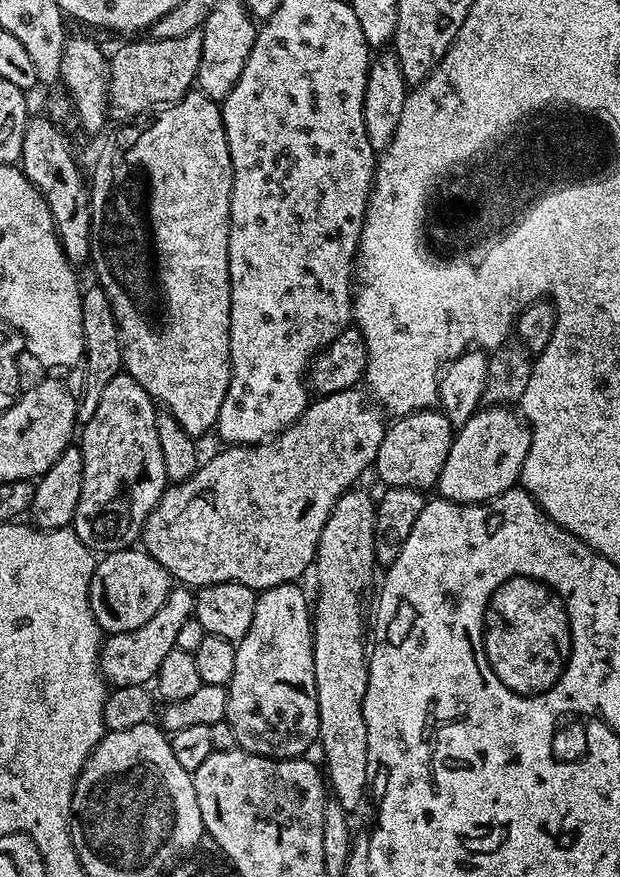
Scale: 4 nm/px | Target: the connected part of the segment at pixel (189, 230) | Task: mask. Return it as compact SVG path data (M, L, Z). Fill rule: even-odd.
M189 90L176 103L157 107L127 124L130 125L101 146L92 176L90 172L93 232L90 262L94 264L112 310L111 319L120 337L125 373L171 413L191 437L199 438L215 427L232 373L229 362L232 303L228 273L232 159L226 142L224 114L221 105L204 92ZM154 274L162 280L162 288L167 293L168 329L165 332L144 328L144 322L133 311L130 298L124 292L126 282L132 286L132 280L150 280Z

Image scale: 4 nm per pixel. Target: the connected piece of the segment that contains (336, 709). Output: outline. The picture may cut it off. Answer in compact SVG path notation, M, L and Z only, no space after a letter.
M349 490L341 494L341 496L337 496L336 504L332 508L332 513L330 514L330 518L326 518L326 526L322 526L322 534L320 535L320 541L318 542L318 546L316 547L316 559L314 561L314 573L316 572L316 584L320 589L317 590L316 596L314 592L314 615L312 616L312 653L314 654L314 682L316 683L316 697L318 698L318 722L320 723L320 739L318 741L318 748L321 748L324 751L324 762L328 766L328 772L326 768L326 780L330 785L330 790L332 790L335 794L335 799L340 802L341 806L345 809L348 814L354 813L356 807L359 806L360 803L364 800L364 791L368 788L368 768L370 772L370 761L368 758L368 735L366 734L366 718L364 717L364 699L366 698L366 686L368 685L368 658L370 655L369 649L366 647L366 640L364 644L364 595L368 592L368 587L372 584L372 575L378 571L378 565L376 562L376 506L373 500L373 497L368 497L364 492L356 492L357 490Z

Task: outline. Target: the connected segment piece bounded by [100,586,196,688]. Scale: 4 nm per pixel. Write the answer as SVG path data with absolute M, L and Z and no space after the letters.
M176 586L168 593L166 602L162 602L158 614L154 614L154 618L150 618L150 622L146 622L146 626L138 626L138 630L130 630L129 632L111 633L100 645L100 675L104 677L109 685L117 688L124 686L151 685L156 679L158 670L162 666L166 654L170 654L170 650L174 650L178 642L178 630L182 630L182 626L187 620L193 619L196 610L196 597L193 589L188 586Z

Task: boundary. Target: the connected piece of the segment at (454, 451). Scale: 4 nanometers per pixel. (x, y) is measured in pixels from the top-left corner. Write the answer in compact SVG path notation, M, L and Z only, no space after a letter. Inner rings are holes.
M484 406L452 437L452 445L440 472L439 495L456 504L482 504L517 487L522 462L530 450L532 430L508 406Z

